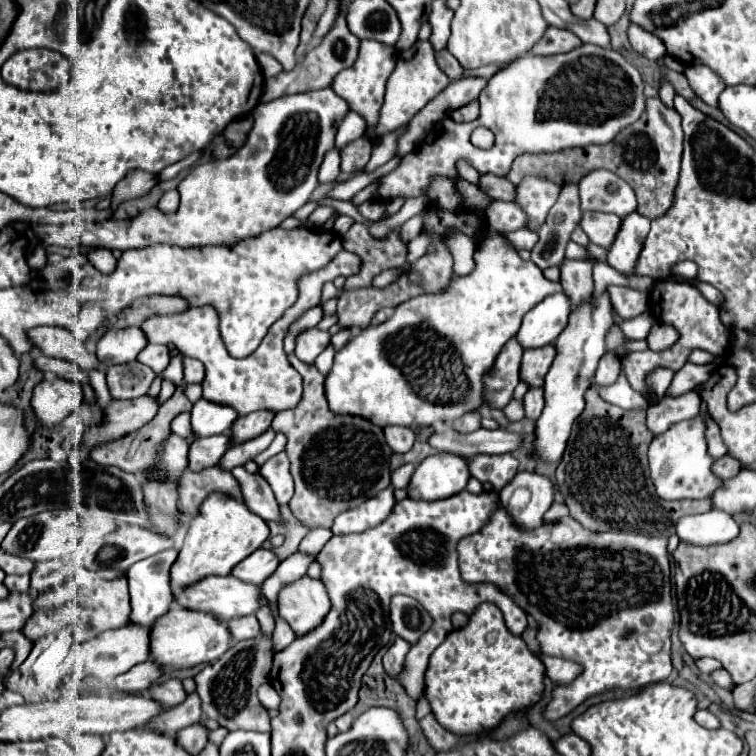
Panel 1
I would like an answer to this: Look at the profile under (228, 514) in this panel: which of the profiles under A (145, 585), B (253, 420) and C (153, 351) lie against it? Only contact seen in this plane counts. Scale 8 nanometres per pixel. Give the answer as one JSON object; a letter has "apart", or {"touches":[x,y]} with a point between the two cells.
{"A":{"touches":[171,566]},"B":"apart","C":"apart"}

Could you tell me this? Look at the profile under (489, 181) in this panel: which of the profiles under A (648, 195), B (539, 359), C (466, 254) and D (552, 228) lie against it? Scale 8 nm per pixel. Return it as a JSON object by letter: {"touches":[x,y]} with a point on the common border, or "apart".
{"A":{"touches":[510,181]},"B":"apart","C":"apart","D":"apart"}

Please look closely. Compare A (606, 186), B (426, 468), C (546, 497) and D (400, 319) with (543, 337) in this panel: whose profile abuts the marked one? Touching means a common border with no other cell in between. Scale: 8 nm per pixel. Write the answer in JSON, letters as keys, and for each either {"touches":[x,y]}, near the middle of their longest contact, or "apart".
{"A":"apart","B":"apart","C":"apart","D":{"touches":[532,308]}}

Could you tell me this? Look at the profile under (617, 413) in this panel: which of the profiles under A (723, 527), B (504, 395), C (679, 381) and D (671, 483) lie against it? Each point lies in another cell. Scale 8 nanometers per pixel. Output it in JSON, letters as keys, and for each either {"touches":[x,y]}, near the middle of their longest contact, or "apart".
{"A":{"touches":[689,515]},"B":"apart","C":"apart","D":{"touches":[654,485]}}

